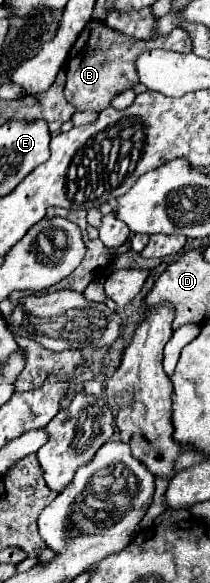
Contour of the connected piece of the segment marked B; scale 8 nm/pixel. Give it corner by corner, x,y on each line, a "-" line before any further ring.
90,21
80,37
76,39
68,61
66,61
66,71
68,71
68,81
66,81
66,101
72,103
76,107
76,111
104,111
112,97
116,97
118,93
126,91
126,89
134,89
140,81
136,75
136,57
146,51
146,49
170,49
170,51
178,51
178,53
190,53
190,37
186,31
178,31
178,33
170,33
168,39
160,37
154,41
138,41
134,37
122,35
110,27
106,27
100,21

